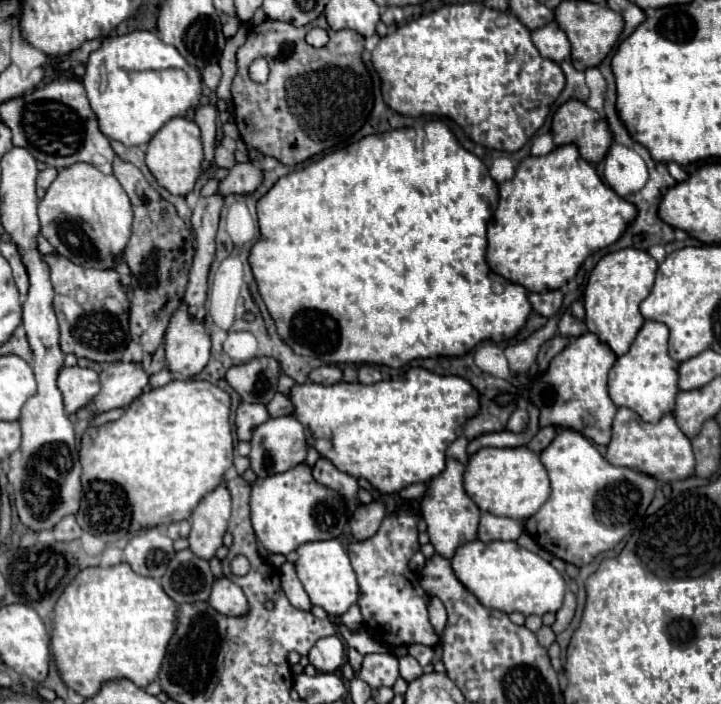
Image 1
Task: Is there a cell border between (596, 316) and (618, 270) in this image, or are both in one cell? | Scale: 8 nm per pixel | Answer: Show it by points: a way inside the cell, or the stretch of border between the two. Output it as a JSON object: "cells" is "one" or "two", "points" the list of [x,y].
{"cells":"one","points":[[613,314],[627,287]]}

